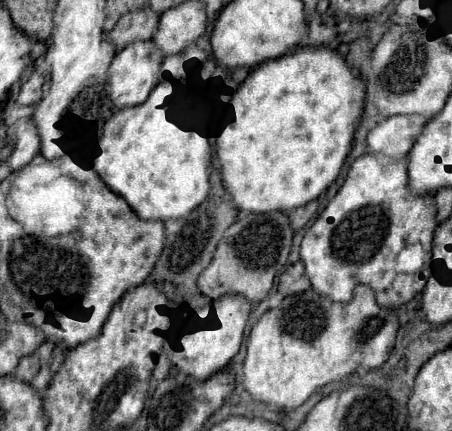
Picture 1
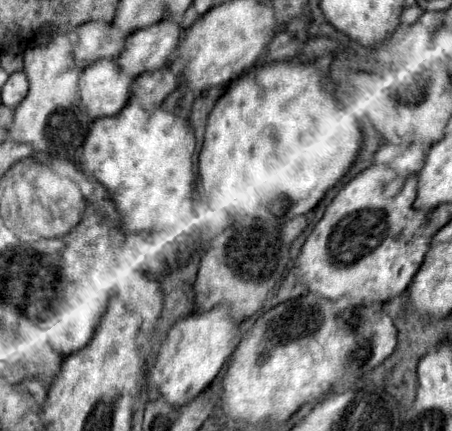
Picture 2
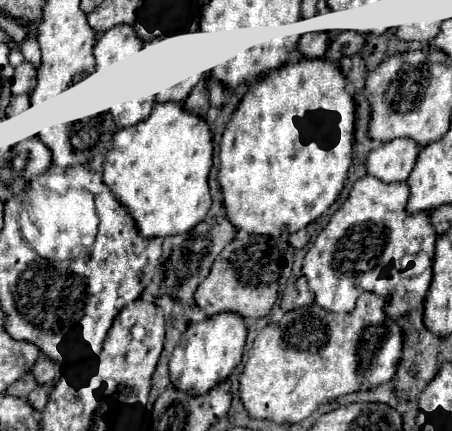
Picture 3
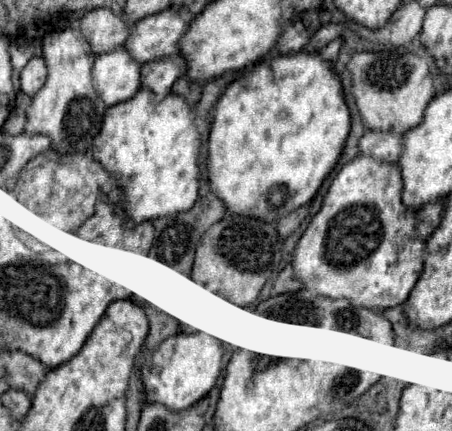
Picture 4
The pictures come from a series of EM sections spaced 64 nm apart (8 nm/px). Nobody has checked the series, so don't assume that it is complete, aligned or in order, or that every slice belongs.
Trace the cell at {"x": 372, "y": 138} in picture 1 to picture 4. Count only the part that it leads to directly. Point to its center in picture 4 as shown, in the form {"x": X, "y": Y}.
{"x": 387, "y": 147}

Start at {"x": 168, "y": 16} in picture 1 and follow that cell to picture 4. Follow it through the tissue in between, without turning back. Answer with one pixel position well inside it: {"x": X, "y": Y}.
{"x": 157, "y": 38}

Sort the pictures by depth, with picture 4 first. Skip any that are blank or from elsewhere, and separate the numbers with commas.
4, 2, 3, 1

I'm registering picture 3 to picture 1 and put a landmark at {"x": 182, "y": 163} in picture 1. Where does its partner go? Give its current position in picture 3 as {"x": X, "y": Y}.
{"x": 187, "y": 179}

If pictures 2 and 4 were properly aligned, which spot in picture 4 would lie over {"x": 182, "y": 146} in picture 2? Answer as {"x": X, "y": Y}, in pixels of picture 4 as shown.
{"x": 192, "y": 127}

